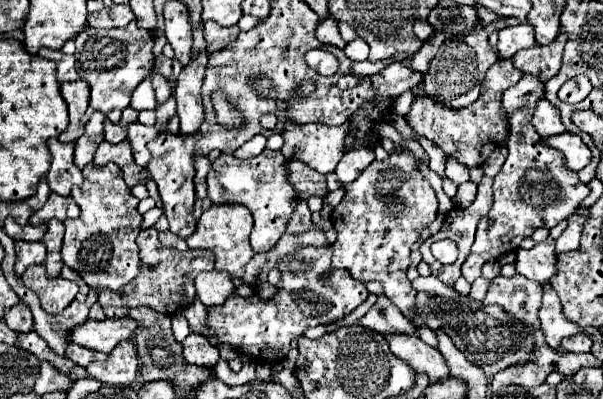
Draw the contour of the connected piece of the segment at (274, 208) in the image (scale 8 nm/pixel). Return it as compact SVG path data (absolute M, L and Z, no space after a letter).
M264 150L260 156L250 160L238 160L232 154L220 154L212 170L208 172L208 198L212 204L240 204L246 206L254 216L252 248L254 252L268 252L278 238L286 232L286 222L298 204L298 194L288 182L288 170L284 156L278 150Z

